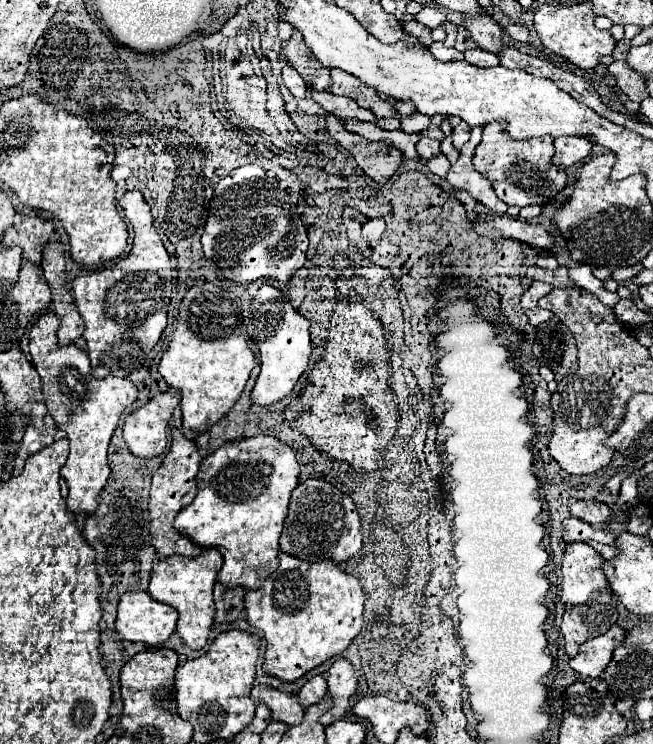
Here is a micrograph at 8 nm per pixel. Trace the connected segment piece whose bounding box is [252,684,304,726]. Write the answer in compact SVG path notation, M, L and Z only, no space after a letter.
M256 684L252 688L252 700L256 700L256 702L262 700L264 704L268 704L268 708L272 712L272 718L282 720L288 726L300 724L302 718L304 718L304 708L298 702L298 698L294 694L288 694L288 692L280 692L272 686Z

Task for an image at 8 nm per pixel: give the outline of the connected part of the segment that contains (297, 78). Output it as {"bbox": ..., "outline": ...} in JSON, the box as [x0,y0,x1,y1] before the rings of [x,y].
{"bbox":[282,64,308,98],"outline":[[[286,64],[284,70],[282,70],[282,82],[284,82],[284,86],[286,86],[296,98],[304,98],[306,92],[308,92],[302,76],[300,76],[298,70],[296,70],[294,66],[290,66],[290,64]]]}

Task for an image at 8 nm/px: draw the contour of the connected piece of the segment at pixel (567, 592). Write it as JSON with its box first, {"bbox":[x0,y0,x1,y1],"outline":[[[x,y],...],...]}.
{"bbox":[562,544,608,604],"outline":[[[568,544],[562,560],[562,604],[586,604],[594,592],[606,590],[608,580],[602,572],[602,564],[602,556],[590,544]]]}

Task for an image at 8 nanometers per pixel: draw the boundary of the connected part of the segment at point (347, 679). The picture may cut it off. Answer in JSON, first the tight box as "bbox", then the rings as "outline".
{"bbox":[320,658,358,724],"outline":[[[340,658],[340,660],[336,660],[330,666],[326,680],[328,680],[328,694],[332,696],[334,704],[320,718],[322,724],[330,724],[336,718],[342,718],[344,712],[346,712],[346,708],[348,708],[350,696],[358,692],[358,674],[356,674],[356,668],[346,658]]]}

